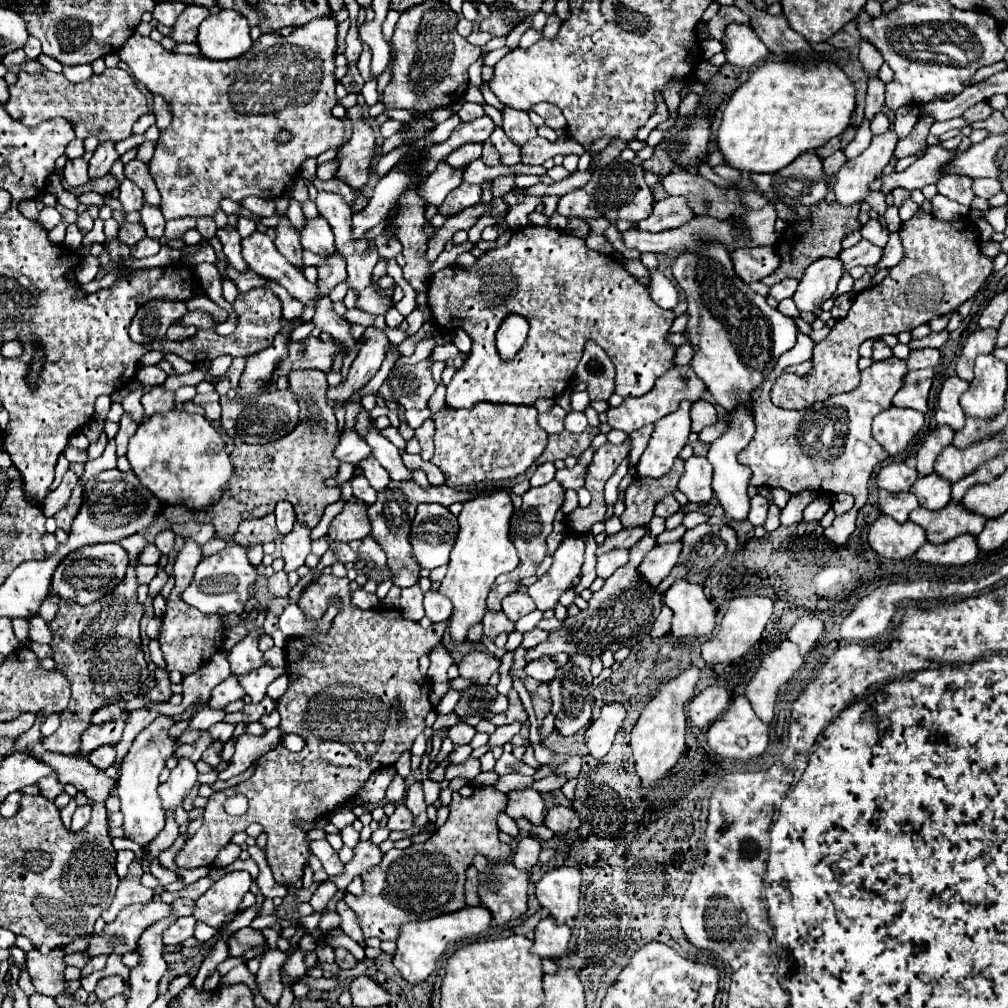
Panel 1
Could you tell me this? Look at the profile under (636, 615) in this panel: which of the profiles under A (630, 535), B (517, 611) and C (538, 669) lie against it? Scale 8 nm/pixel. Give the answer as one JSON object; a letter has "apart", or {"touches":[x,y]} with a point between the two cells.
{"A":{"touches":[639,539]},"B":"apart","C":{"touches":[538,658]}}

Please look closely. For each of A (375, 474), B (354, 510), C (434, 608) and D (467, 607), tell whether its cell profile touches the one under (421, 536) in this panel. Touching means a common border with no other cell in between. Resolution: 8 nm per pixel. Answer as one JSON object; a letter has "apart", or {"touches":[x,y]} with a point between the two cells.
{"A":"apart","B":"apart","C":"apart","D":{"touches":[454,540]}}

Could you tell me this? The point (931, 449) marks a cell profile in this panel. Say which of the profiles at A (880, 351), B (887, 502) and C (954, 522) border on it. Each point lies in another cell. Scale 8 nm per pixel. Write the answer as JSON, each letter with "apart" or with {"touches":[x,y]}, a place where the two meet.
{"A":"apart","B":"apart","C":"apart"}

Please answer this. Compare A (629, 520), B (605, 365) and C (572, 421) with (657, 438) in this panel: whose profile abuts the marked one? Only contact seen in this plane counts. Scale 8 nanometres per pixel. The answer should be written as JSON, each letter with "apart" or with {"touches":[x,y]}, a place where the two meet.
{"A":{"touches":[658,476]},"B":"apart","C":"apart"}

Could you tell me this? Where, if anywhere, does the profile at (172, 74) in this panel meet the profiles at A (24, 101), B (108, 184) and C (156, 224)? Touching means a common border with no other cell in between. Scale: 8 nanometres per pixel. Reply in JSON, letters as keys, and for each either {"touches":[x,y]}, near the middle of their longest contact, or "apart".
{"A":{"touches":[133,75]},"B":"apart","C":{"touches":[162,212]}}

